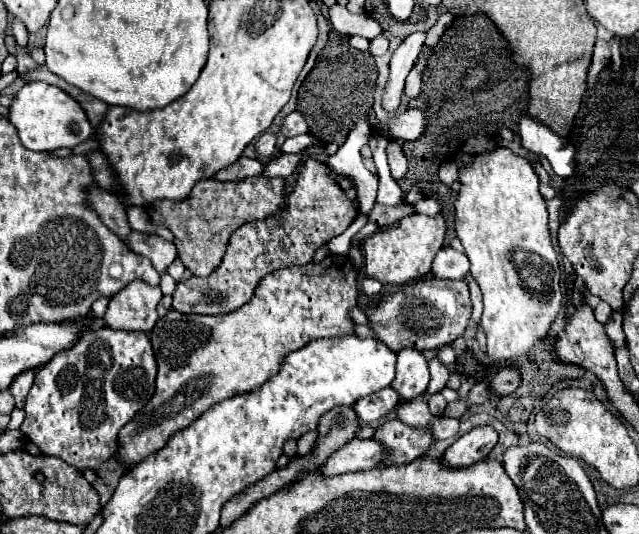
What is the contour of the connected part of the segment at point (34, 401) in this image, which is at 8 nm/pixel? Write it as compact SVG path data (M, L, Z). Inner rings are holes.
M107 326L95 332L87 332L79 338L75 346L53 356L37 372L25 402L25 422L19 430L45 456L57 456L65 460L81 474L85 470L97 470L103 462L113 460L117 456L119 432L153 398L155 378L157 360L153 356L151 340L145 332L123 332Z

